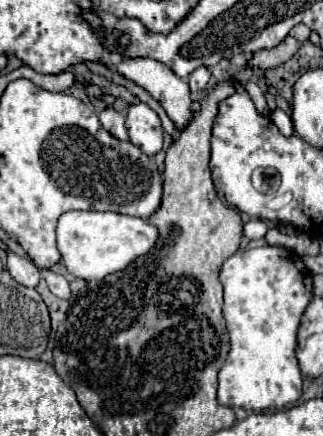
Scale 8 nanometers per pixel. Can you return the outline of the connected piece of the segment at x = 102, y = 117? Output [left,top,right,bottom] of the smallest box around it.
[99,107,127,139]

